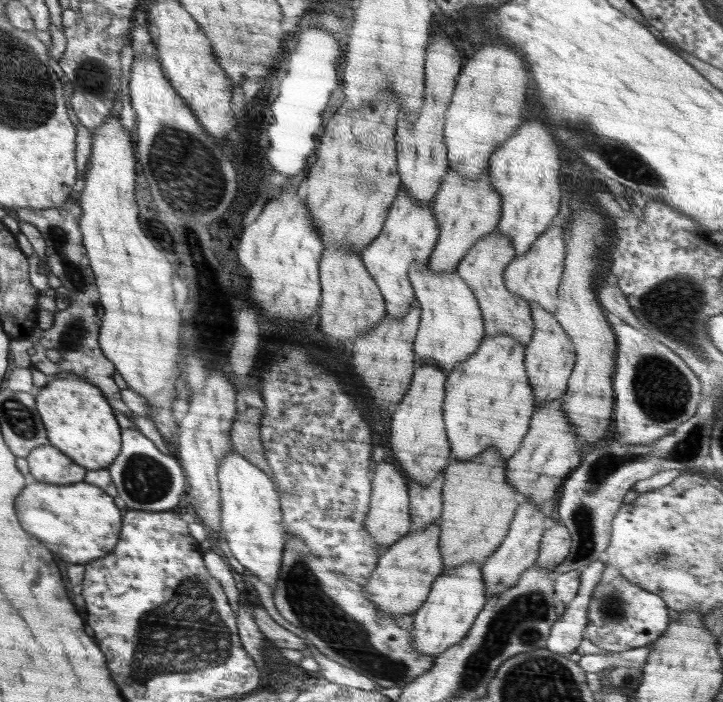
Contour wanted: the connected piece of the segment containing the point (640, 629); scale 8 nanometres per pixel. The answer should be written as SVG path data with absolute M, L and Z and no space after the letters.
M620 575L610 582L604 578L596 586L588 606L586 634L596 646L619 653L652 644L663 636L668 624L668 608L660 596L644 591Z

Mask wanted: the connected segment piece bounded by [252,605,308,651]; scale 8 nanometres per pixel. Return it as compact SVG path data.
M252 606L252 617L264 638L277 646L279 649L304 650L308 648L306 641L299 638L292 631L277 624L266 612L263 606Z

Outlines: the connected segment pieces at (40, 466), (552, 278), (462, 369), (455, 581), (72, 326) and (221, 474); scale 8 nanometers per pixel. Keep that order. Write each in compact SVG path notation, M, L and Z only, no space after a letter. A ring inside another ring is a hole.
M50 444L33 448L25 459L36 481L61 485L84 481L86 476L84 467Z
M550 225L544 230L534 244L524 255L516 255L504 271L504 284L510 293L520 295L528 301L528 304L536 302L546 311L556 312L556 297L558 297L558 285L562 278L565 265L565 244L562 235L563 227Z
M488 335L485 336L482 341L480 341L478 349L476 349L472 355L468 356L466 360L456 363L455 369L447 375L443 404L443 421L445 424L450 452L452 452L452 455L454 455L454 460L456 460L456 462L470 460L472 457L479 455L480 451L492 449L492 447L496 447L496 449L498 449L498 453L500 453L500 458L504 457L506 462L508 462L508 459L512 458L512 455L514 455L514 453L516 453L518 450L518 447L520 447L520 443L522 443L524 435L528 432L532 415L536 409L534 404L534 391L532 391L532 387L530 386L530 383L528 383L528 376L524 366L524 358L525 348L520 341L510 337L510 335Z
M470 562L443 572L434 580L426 601L414 615L411 630L412 645L420 653L428 653L436 658L448 647L463 640L475 623L476 615L484 608L487 597L486 584L482 575L482 564Z
M75 200L66 202L66 205L60 207L46 209L27 209L17 208L12 210L14 217L20 221L26 221L42 235L42 239L46 242L46 250L44 261L48 272L62 282L62 291L70 296L70 304L64 310L56 311L52 327L47 330L42 329L40 340L33 344L35 354L30 356L31 364L48 377L60 376L61 374L72 373L74 376L82 377L88 382L96 385L102 391L102 395L106 397L110 406L117 409L126 418L131 421L131 428L137 429L136 423L132 420L132 410L122 401L120 388L114 383L113 374L116 372L114 363L107 360L102 353L99 343L99 332L103 318L99 318L96 308L100 305L99 292L95 276L89 265L89 259L86 254L86 248L82 244L83 238L77 234L78 218L81 214L81 208ZM47 350L58 350L64 357L61 362L50 362L46 357Z
M230 449L218 468L221 530L240 565L274 589L286 542L279 494L272 479L238 451Z

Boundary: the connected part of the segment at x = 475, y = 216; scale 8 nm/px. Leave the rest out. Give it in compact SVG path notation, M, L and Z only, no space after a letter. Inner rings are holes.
M448 168L432 202L432 213L440 226L440 236L429 256L427 266L436 272L457 269L468 249L472 248L476 241L496 230L501 220L502 203L500 193L490 183L488 169L480 174L480 177L468 179Z

